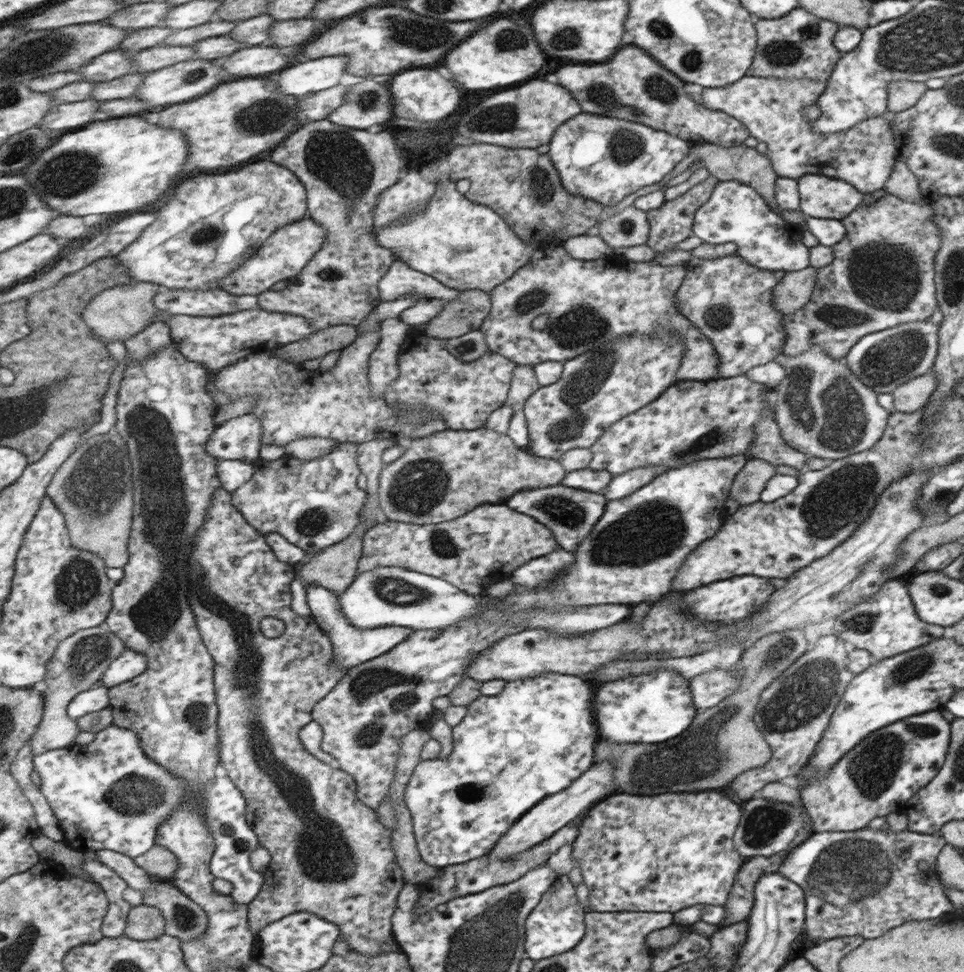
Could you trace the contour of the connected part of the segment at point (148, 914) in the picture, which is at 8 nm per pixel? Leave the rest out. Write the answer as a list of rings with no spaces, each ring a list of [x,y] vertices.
[[[146,904],[133,907],[129,912],[126,935],[138,941],[156,940],[167,933],[163,910]]]

